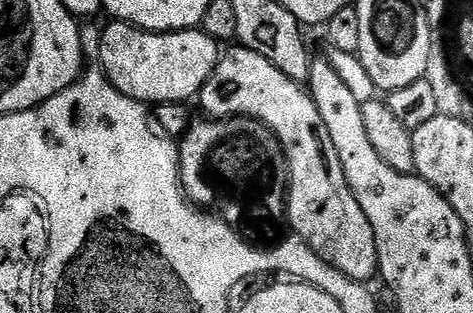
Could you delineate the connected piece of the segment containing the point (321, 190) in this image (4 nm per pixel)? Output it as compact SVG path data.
M234 45L221 52L212 77L208 77L202 87L201 99L207 116L258 119L273 131L286 155L286 219L288 227L290 223L294 230L291 232L303 239L320 258L340 269L340 273L352 277L352 281L369 284L370 278L378 275L376 233L372 233L372 225L368 225L360 201L356 201L352 189L348 189L344 169L340 169L340 157L336 157L336 145L332 145L332 137L328 137L328 125L324 125L309 90L284 77L284 73L280 73L272 61L260 57L260 53Z

